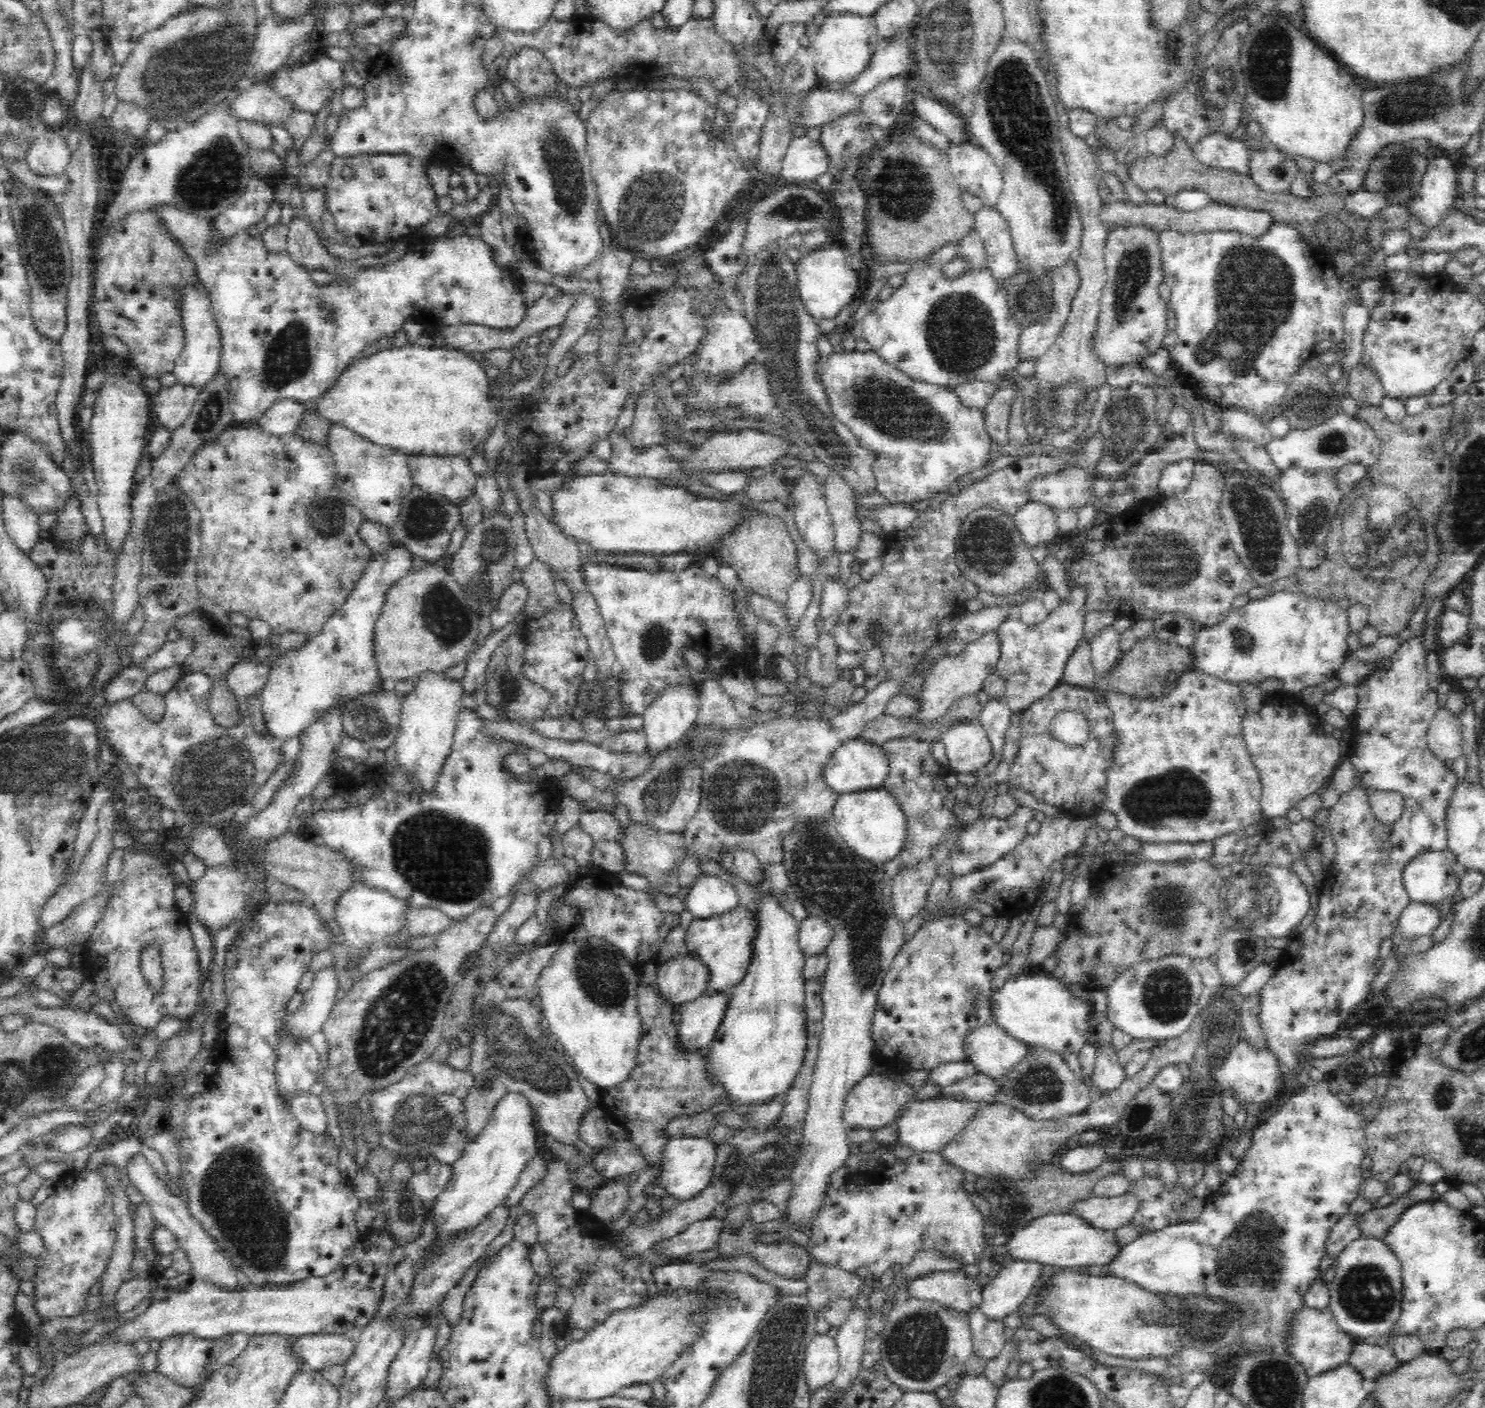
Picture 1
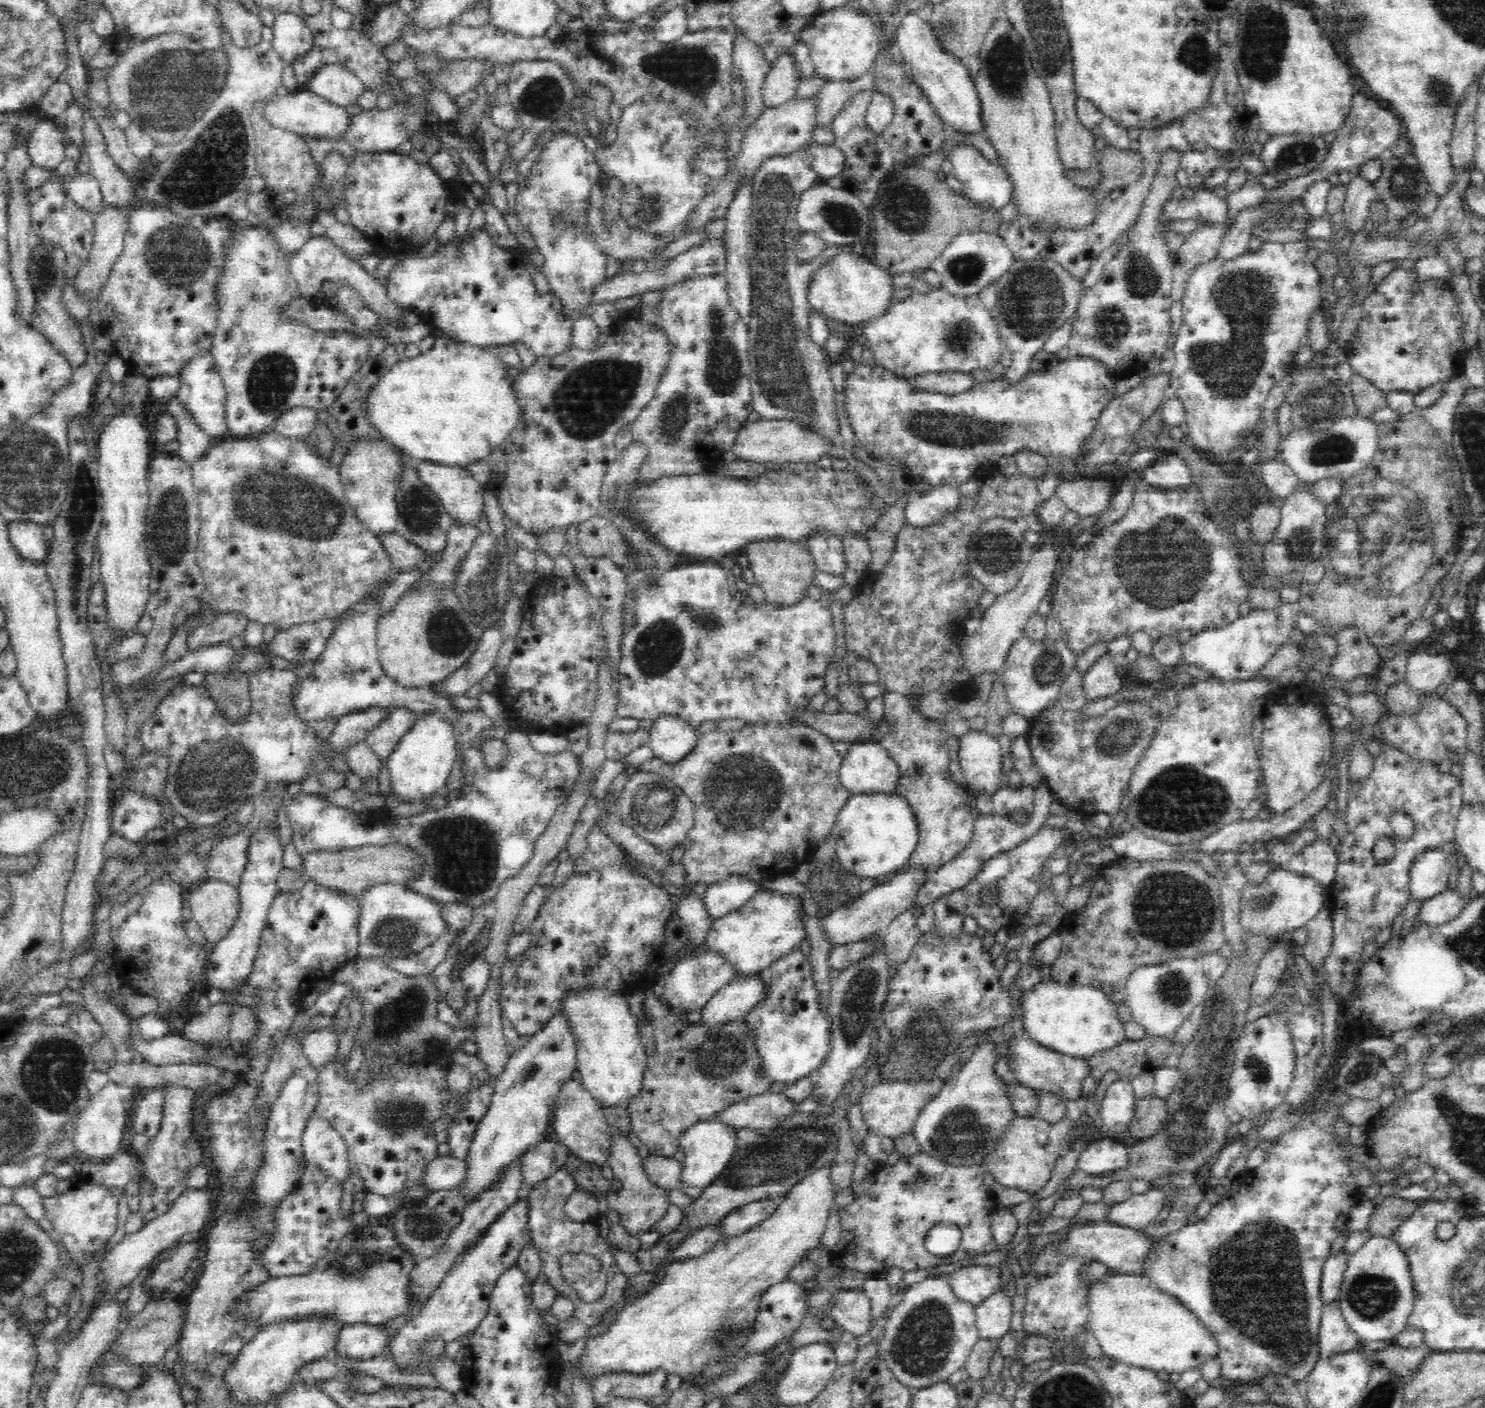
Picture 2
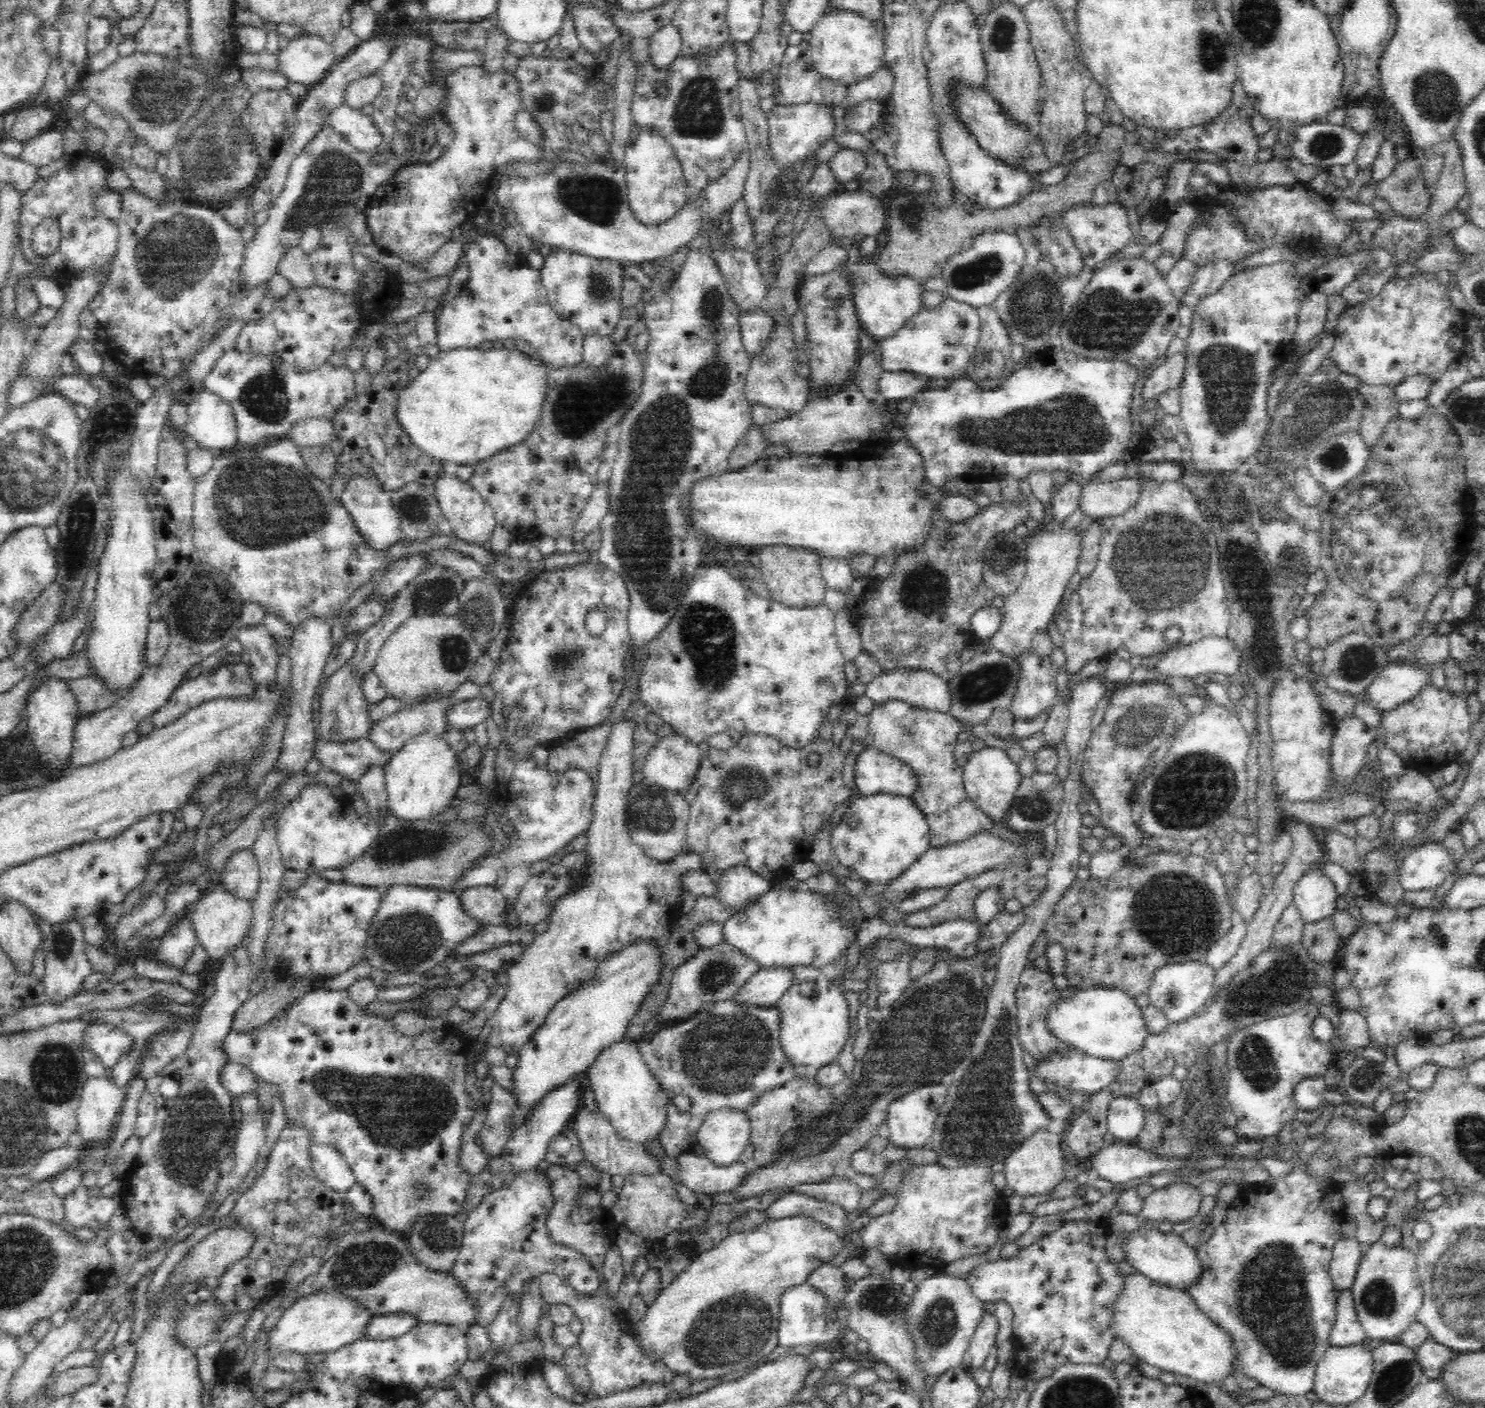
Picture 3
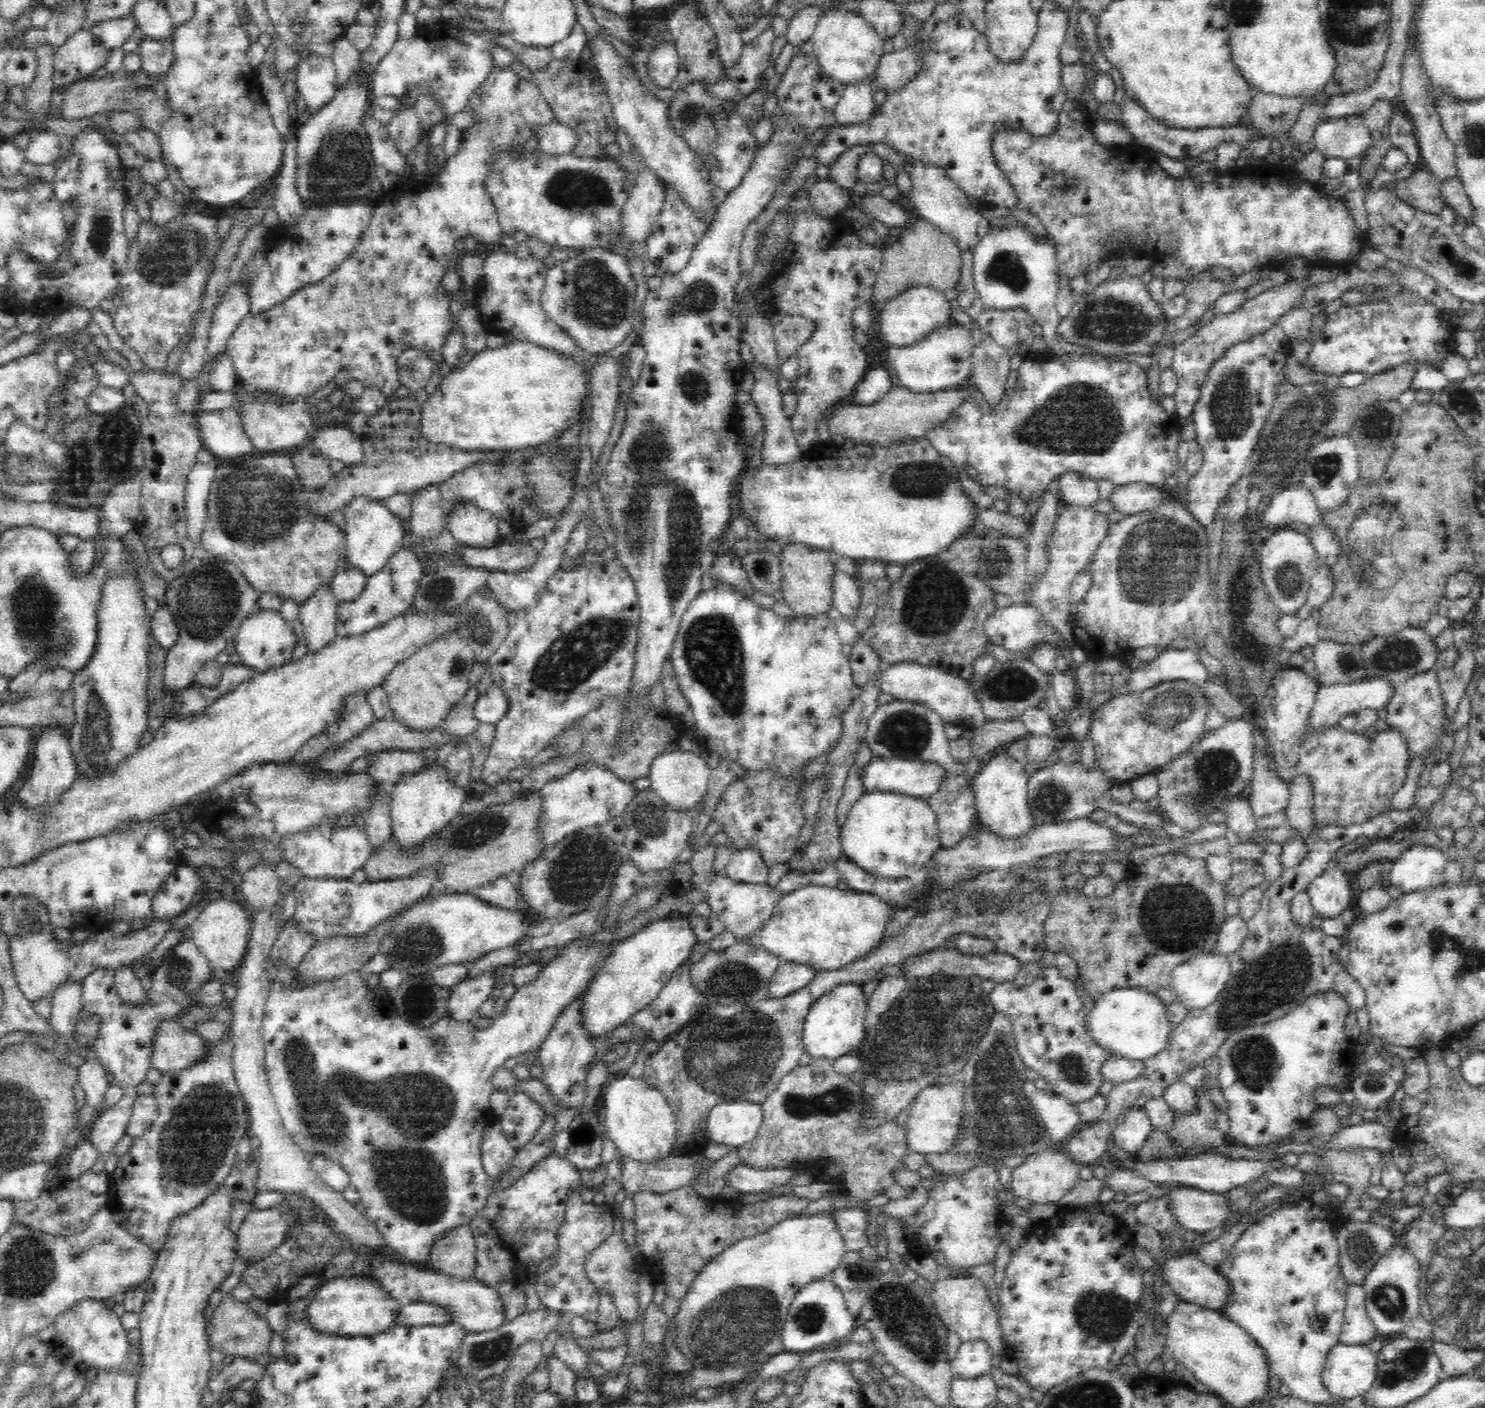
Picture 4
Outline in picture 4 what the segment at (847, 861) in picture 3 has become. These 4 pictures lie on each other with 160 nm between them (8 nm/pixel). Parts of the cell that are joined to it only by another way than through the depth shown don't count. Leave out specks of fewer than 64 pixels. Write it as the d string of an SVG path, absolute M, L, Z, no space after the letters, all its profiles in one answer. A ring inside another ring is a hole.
M890 791L864 793L848 811L844 824L839 825L844 859L856 864L862 871L884 879L905 879L917 872L930 854L942 846L938 838L935 814L923 798Z

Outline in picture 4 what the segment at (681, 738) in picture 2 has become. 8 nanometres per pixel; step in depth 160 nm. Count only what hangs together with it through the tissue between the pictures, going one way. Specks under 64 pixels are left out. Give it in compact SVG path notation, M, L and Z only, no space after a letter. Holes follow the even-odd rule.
M674 748L658 752L650 764L646 777L650 779L651 787L666 801L673 804L674 808L690 809L698 800L698 796L706 790L711 768L708 767L702 755L690 750Z

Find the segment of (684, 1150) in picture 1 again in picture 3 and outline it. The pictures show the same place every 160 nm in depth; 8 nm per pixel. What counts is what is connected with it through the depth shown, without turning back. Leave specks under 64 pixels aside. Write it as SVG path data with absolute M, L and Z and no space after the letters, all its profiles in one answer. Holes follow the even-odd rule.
M710 1110L694 1130L693 1142L702 1146L702 1158L715 1168L737 1163L745 1145L750 1142L748 1123L742 1110Z

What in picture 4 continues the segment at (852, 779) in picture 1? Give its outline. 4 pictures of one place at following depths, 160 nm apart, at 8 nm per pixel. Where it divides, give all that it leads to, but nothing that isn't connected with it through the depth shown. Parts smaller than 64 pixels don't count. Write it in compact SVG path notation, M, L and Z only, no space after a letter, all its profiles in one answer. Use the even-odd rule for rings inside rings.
M872 754L862 766L861 777L866 793L890 791L921 798L938 788L940 769L932 763Z

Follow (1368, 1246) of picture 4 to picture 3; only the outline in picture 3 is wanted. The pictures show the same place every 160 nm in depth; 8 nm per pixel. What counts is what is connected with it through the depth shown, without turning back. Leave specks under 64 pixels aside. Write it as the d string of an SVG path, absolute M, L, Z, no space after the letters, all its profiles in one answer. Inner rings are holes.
M1341 1238L1334 1245L1332 1258L1328 1262L1328 1274L1334 1291L1346 1291L1352 1284L1358 1256L1366 1246L1356 1243L1353 1238Z

